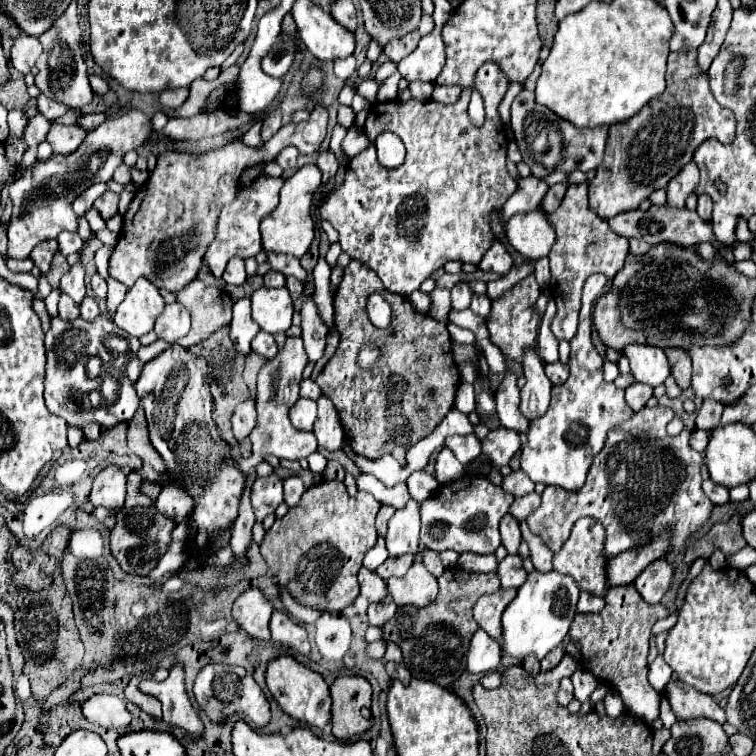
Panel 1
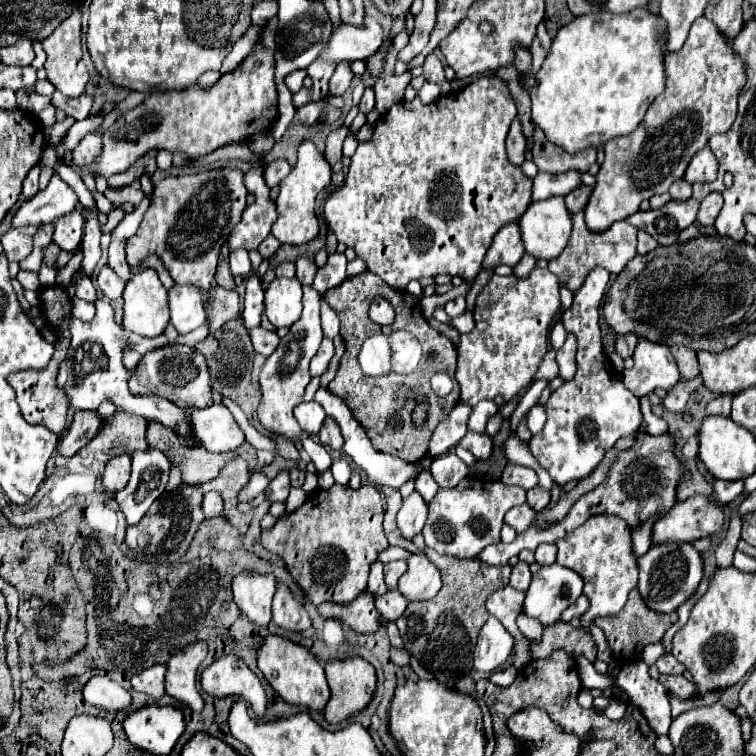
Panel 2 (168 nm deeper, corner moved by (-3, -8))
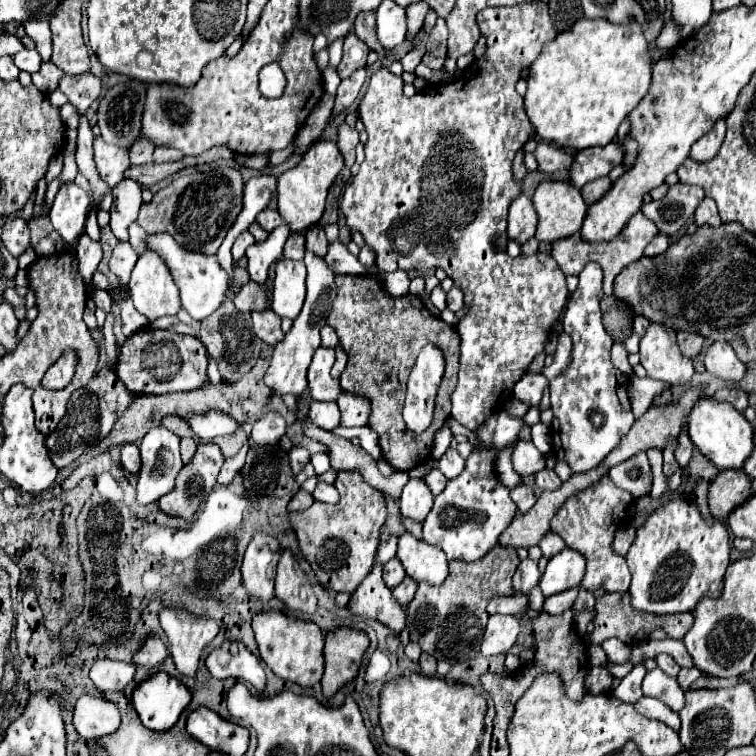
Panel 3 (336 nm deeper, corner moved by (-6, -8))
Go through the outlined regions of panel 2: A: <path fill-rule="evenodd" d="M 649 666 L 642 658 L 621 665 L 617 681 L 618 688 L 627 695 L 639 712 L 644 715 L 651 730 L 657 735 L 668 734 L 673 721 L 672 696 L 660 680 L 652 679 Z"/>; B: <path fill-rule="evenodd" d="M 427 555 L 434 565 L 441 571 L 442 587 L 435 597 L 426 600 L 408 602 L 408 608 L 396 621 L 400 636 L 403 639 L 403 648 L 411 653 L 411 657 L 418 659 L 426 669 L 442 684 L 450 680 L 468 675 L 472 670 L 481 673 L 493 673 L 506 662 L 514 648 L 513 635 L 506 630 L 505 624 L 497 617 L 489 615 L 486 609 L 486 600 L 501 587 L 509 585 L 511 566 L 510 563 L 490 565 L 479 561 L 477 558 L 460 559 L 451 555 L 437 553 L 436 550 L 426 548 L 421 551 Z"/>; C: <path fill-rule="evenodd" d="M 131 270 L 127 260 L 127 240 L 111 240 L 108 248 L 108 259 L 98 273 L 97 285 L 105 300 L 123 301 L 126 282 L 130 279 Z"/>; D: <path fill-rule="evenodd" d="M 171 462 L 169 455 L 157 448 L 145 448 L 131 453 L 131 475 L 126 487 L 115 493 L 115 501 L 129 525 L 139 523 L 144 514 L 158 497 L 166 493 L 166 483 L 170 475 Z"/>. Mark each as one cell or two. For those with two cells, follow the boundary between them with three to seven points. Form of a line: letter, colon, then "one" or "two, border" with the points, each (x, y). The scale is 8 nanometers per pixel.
A: one
B: two, border (489, 615), (477, 634), (473, 648), (472, 666), (474, 668)
C: two, border (104, 262), (115, 272), (125, 283)
D: one

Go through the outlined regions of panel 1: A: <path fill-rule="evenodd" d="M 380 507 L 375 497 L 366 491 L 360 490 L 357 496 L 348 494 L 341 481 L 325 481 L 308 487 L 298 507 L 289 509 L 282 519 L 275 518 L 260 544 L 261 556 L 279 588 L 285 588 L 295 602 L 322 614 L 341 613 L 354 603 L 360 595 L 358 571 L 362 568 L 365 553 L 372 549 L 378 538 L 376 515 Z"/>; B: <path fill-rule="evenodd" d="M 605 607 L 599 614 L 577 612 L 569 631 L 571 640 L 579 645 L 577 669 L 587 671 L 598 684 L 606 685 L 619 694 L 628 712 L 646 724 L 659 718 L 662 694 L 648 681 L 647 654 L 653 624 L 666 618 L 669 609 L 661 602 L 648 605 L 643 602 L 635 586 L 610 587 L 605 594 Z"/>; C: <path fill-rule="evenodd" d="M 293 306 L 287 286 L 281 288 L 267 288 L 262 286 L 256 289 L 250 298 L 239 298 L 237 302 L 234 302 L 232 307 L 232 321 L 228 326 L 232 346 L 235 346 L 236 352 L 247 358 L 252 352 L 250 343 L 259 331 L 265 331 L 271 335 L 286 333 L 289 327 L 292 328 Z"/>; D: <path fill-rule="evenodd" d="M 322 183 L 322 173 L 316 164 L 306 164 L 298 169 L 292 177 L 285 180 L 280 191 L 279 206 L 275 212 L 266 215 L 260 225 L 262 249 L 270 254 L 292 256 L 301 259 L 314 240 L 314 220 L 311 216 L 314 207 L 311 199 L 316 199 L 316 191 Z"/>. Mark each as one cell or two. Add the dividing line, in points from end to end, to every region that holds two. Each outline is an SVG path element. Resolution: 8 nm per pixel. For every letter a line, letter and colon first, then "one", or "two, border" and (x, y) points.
A: one
B: one
C: two, border (250, 298), (251, 317), (260, 330)
D: one

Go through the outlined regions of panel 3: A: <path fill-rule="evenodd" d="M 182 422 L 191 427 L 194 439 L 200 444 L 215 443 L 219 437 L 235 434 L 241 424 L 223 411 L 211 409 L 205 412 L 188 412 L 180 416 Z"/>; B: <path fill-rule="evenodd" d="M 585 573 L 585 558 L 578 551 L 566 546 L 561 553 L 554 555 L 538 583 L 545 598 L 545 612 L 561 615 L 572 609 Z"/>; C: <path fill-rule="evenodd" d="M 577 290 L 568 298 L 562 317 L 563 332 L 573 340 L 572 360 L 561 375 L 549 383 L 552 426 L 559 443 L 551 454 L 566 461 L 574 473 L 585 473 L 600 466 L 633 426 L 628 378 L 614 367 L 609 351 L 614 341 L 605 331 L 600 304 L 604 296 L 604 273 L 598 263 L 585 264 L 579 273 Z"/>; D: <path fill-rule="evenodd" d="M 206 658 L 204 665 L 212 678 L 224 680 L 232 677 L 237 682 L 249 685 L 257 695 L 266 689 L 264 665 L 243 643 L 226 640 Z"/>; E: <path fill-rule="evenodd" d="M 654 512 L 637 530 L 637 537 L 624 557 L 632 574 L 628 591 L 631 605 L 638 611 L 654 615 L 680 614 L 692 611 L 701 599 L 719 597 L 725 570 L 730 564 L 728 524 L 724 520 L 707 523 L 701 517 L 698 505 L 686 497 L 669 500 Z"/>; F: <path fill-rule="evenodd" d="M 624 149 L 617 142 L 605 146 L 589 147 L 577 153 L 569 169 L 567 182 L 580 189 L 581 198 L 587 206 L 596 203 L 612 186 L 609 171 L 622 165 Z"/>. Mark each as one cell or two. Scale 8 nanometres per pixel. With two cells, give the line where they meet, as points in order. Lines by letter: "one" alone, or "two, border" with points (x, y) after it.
A: one
B: two, border (578, 588), (576, 586), (568, 588), (545, 598)
C: one
D: one
E: one
F: two, border (607, 176), (600, 176), (589, 180), (580, 190)

